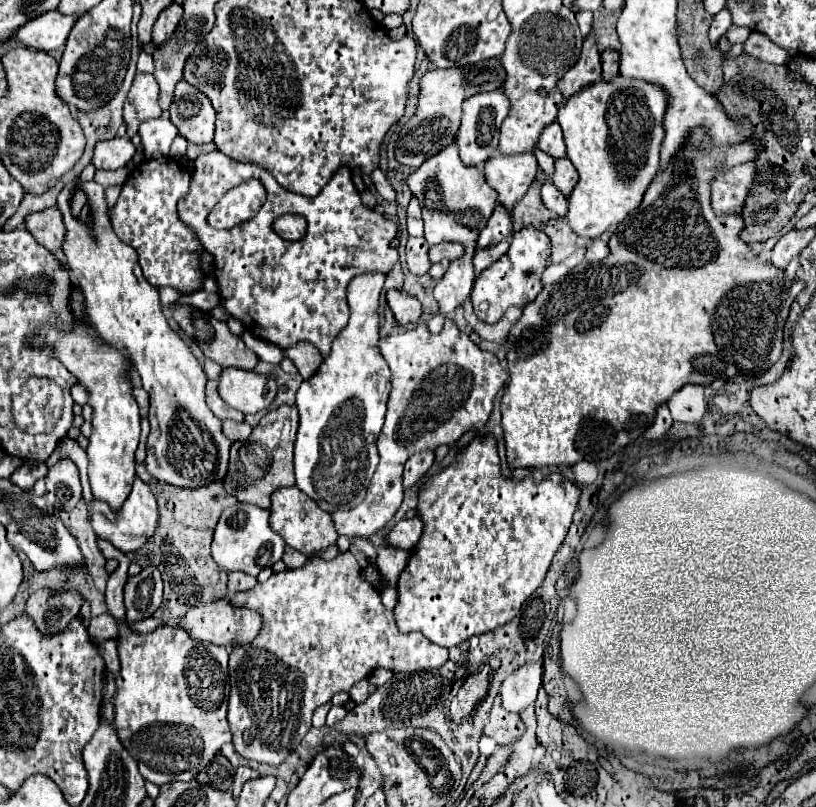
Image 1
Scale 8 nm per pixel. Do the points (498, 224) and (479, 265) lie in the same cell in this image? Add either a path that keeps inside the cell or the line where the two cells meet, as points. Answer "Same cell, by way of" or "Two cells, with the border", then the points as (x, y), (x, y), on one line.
Two cells, with the border (475, 251), (483, 250), (484, 248), (489, 248), (490, 246), (495, 246), (497, 243), (503, 242), (504, 240), (510, 240)

